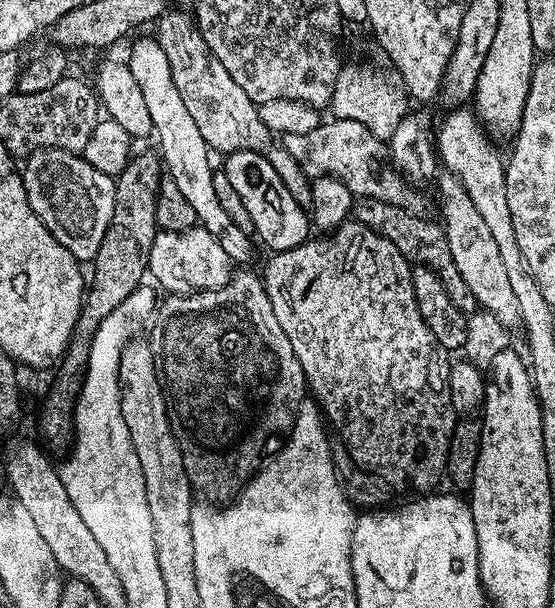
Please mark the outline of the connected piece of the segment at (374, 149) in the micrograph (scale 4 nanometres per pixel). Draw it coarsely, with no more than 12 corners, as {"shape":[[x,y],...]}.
{"shape":[[321,121],[281,137],[310,178],[418,212],[414,188],[382,161],[361,122]]}

